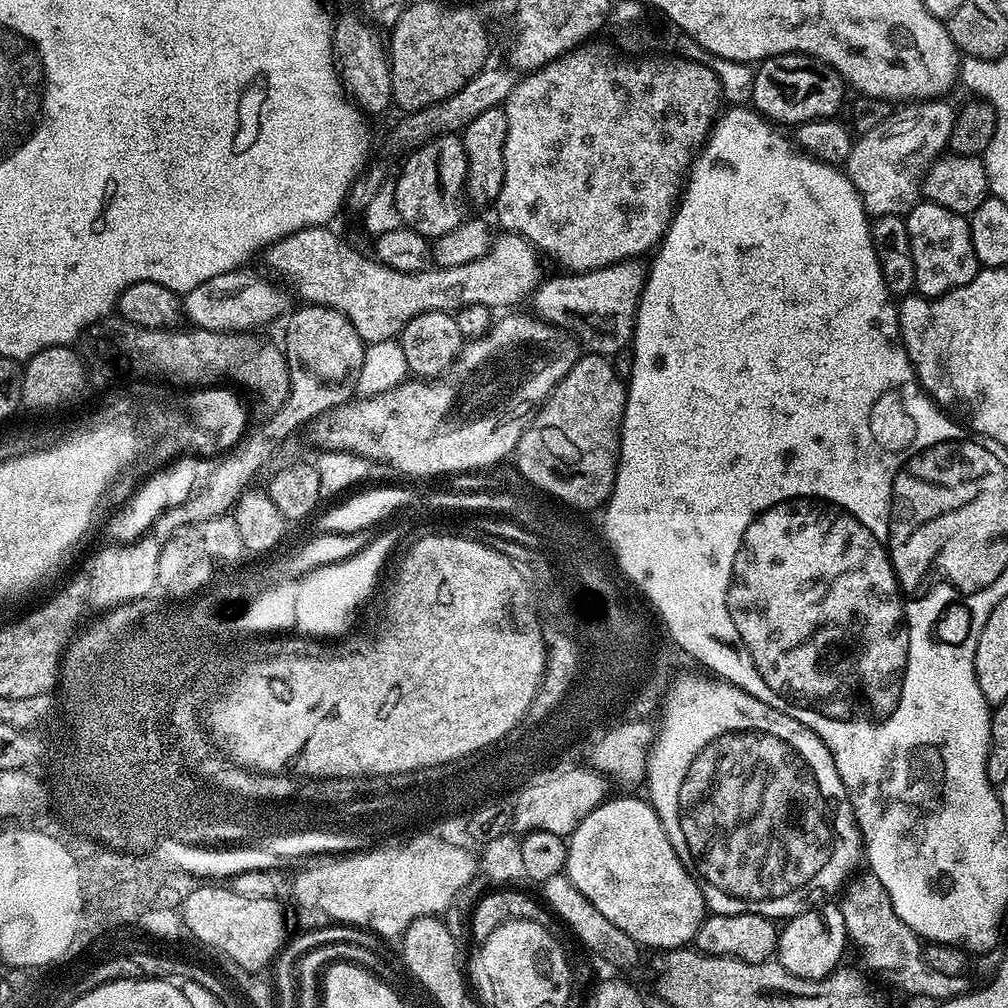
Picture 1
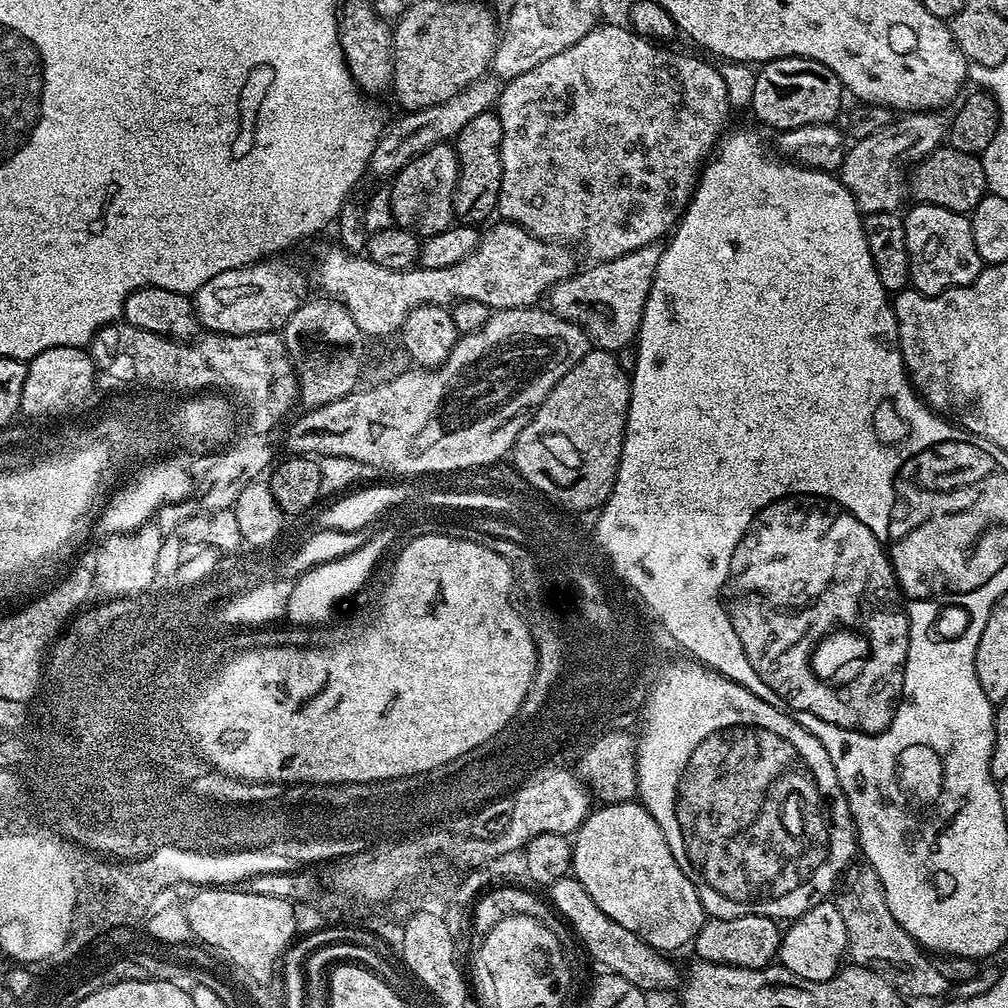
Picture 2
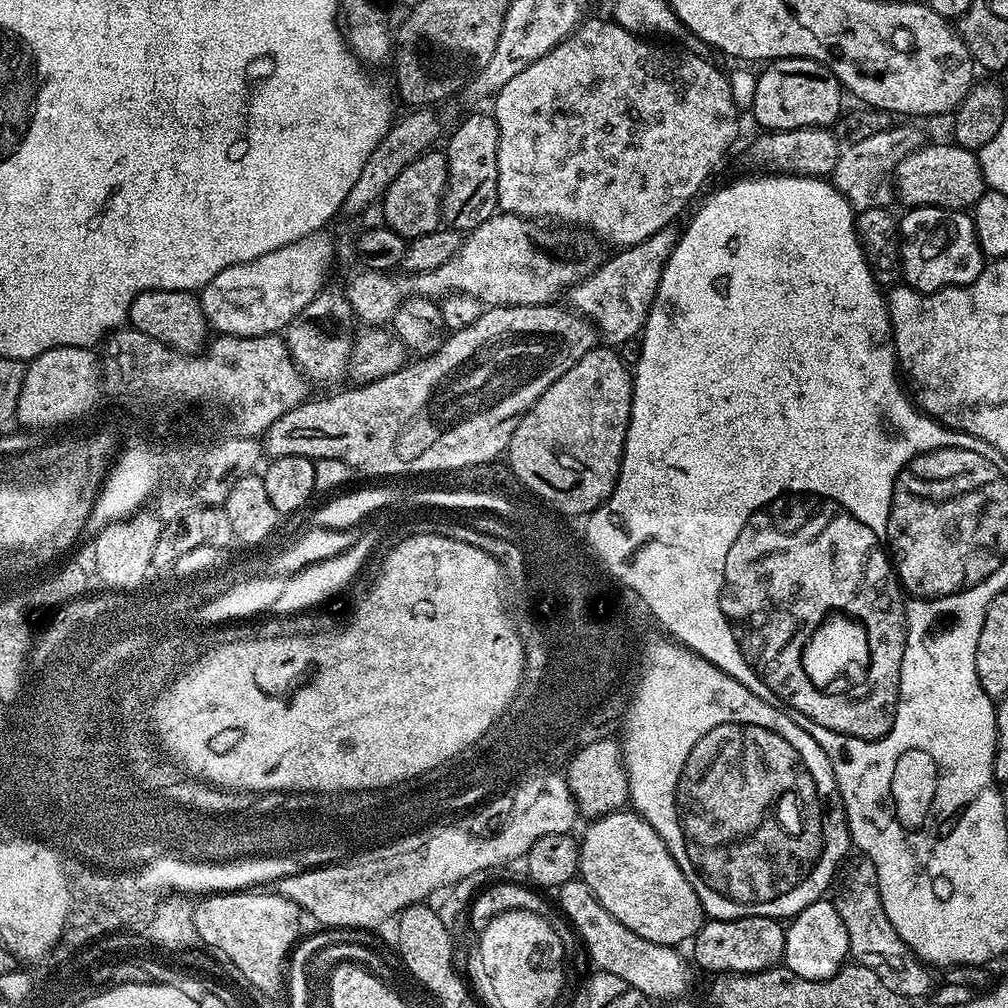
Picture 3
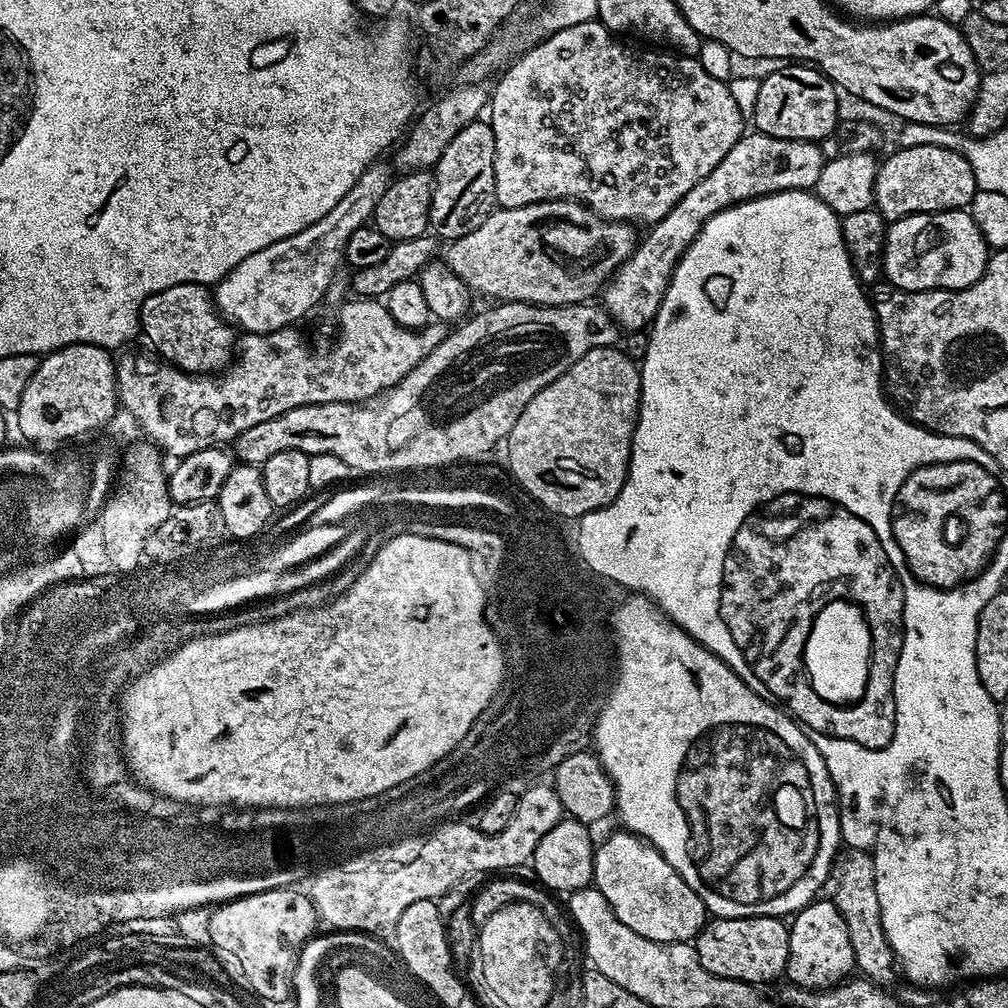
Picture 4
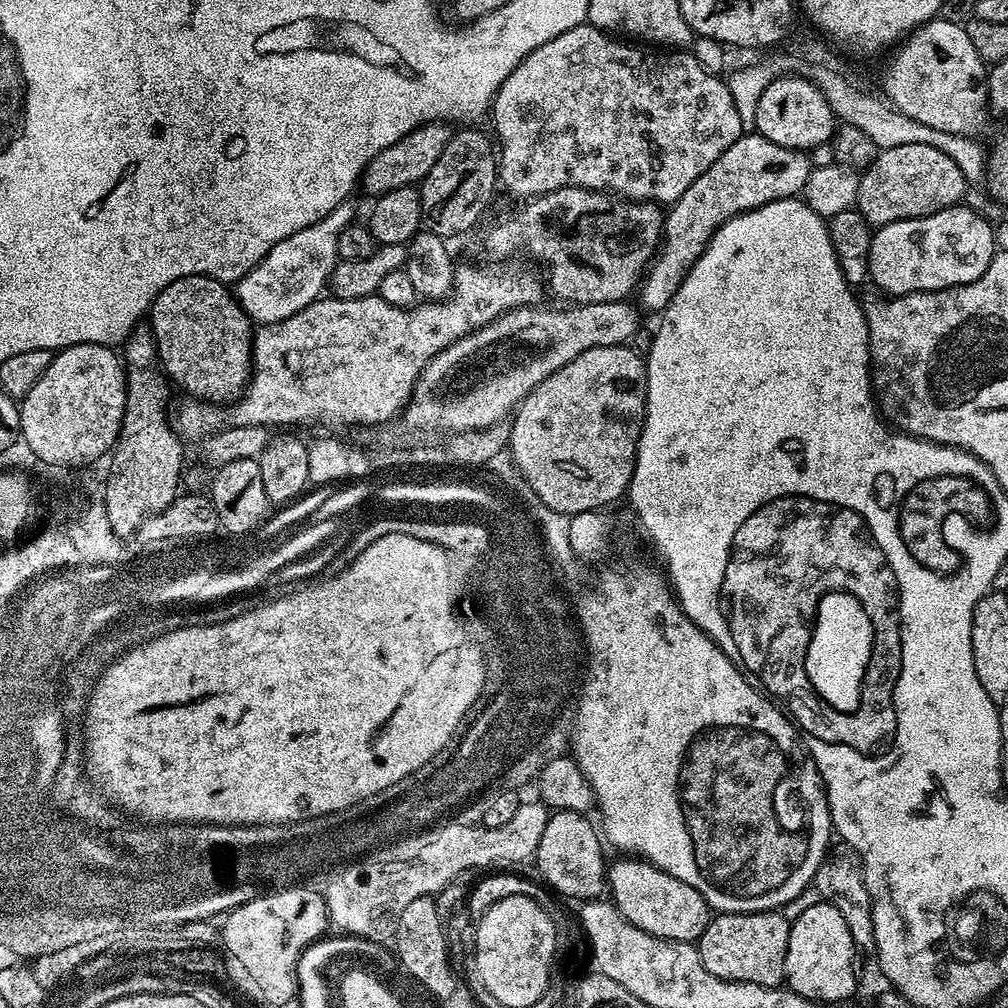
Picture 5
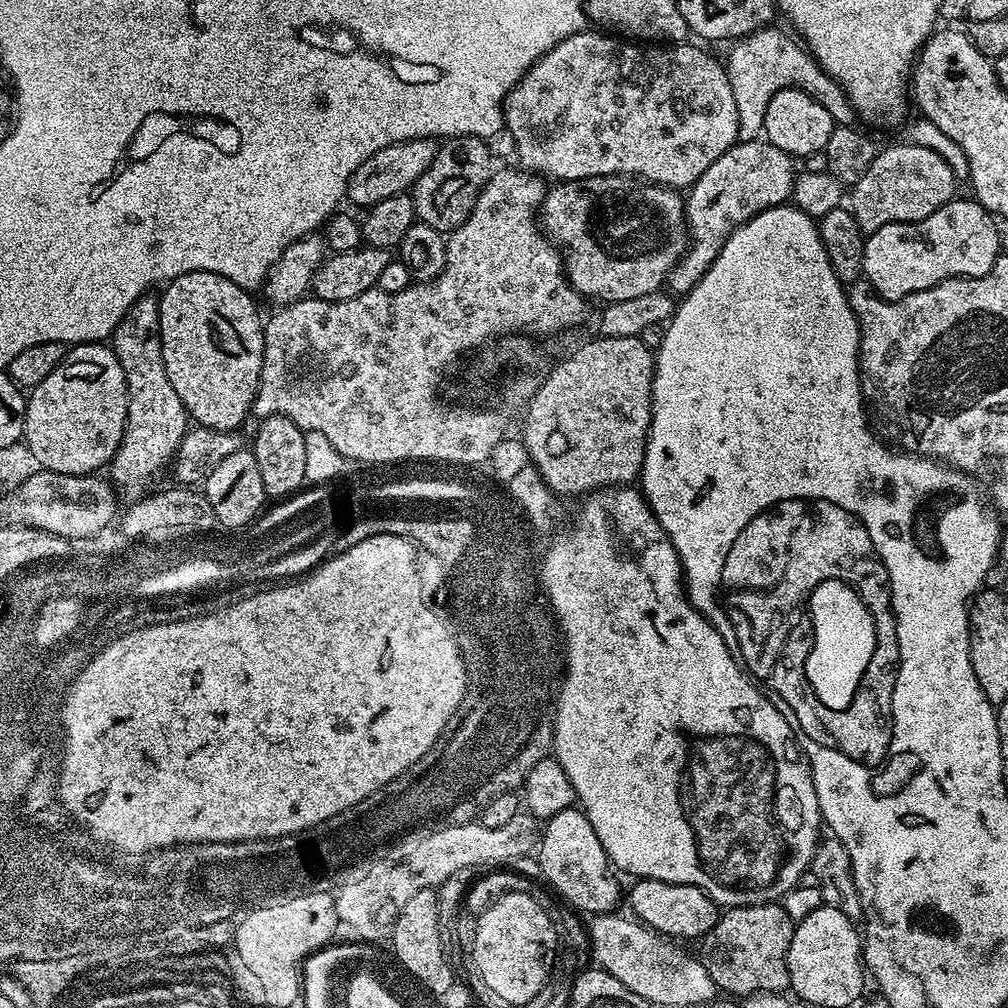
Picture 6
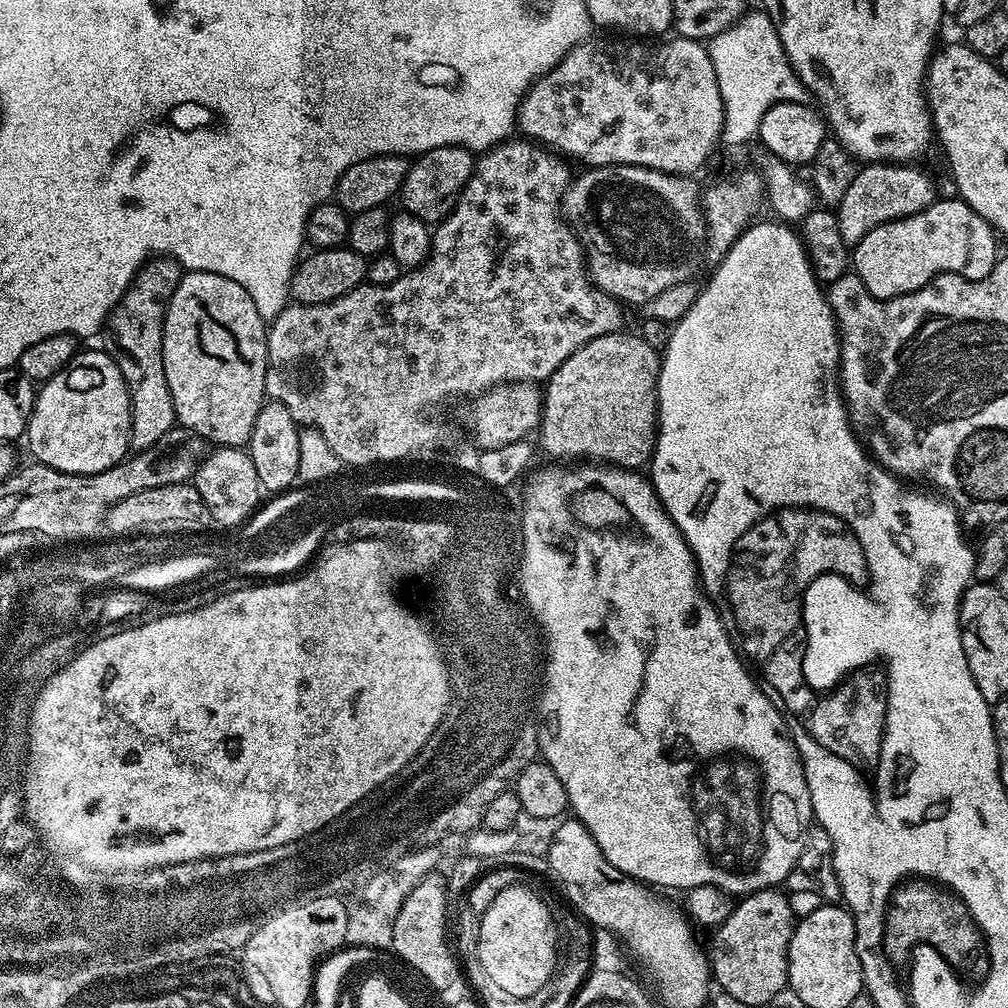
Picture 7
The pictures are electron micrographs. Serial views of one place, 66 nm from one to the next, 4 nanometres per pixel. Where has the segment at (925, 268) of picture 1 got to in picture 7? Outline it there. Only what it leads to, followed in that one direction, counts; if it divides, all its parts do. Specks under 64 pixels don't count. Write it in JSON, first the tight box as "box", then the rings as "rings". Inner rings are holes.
{"box":[850,198,998,300],"rings":[[[940,198],[918,214],[870,230],[870,234],[866,234],[866,238],[862,238],[851,249],[850,264],[856,276],[862,278],[870,295],[879,300],[889,300],[895,296],[905,296],[908,292],[925,288],[941,272],[953,272],[959,276],[965,276],[967,280],[986,278],[990,270],[994,270],[998,259],[996,239],[998,236],[992,225],[987,224],[967,202],[959,198],[953,198],[953,200]]]}

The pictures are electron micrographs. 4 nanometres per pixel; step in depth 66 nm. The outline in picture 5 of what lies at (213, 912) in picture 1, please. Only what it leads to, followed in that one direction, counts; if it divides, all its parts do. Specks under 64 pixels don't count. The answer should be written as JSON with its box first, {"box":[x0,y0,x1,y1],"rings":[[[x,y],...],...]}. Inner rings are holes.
{"box":[222,886,330,1005],"rings":[[[293,886],[254,898],[232,909],[222,920],[224,948],[229,958],[241,968],[239,971],[249,985],[262,994],[265,1005],[288,1004],[297,999],[300,980],[296,971],[302,954],[330,928],[328,907],[323,895],[317,889],[315,892],[312,888],[304,887]]]}

